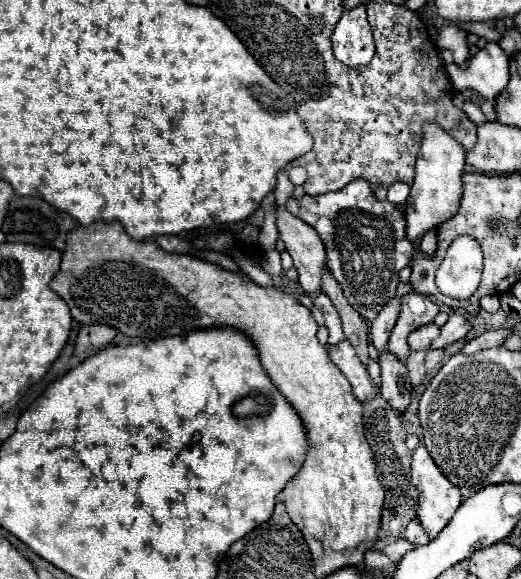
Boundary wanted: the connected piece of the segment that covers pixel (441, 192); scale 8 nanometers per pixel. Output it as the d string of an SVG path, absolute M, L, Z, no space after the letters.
M424 123L422 135L422 149L416 159L416 177L412 183L412 193L406 201L406 233L412 241L418 241L426 231L436 229L458 211L462 199L462 173L466 163L464 147L460 147L460 143L440 125Z

